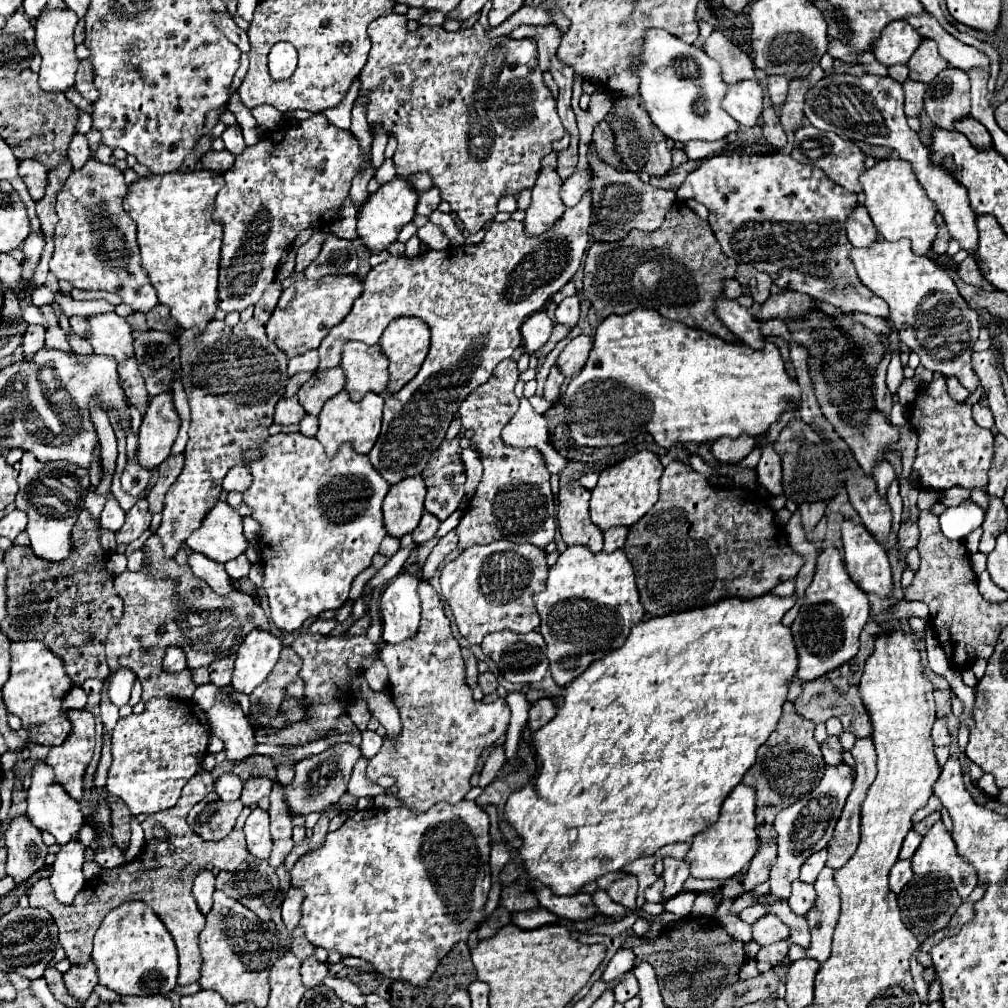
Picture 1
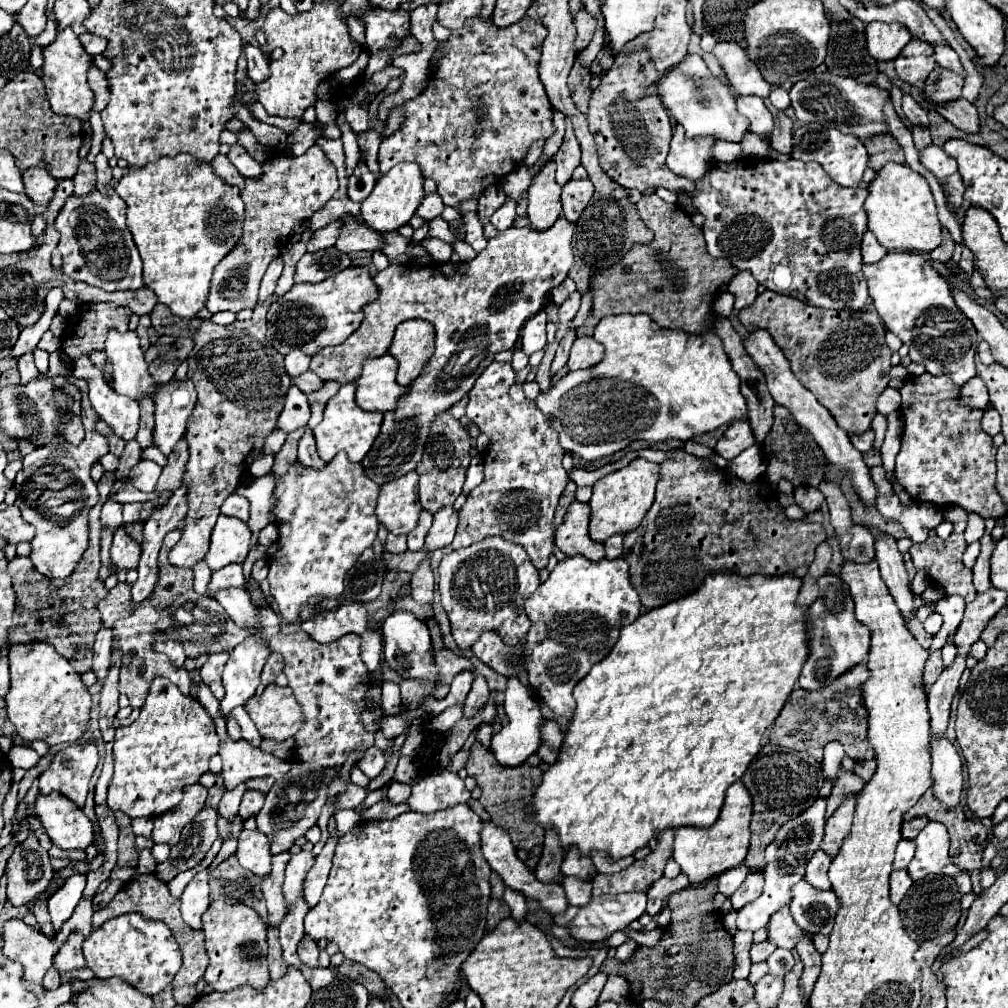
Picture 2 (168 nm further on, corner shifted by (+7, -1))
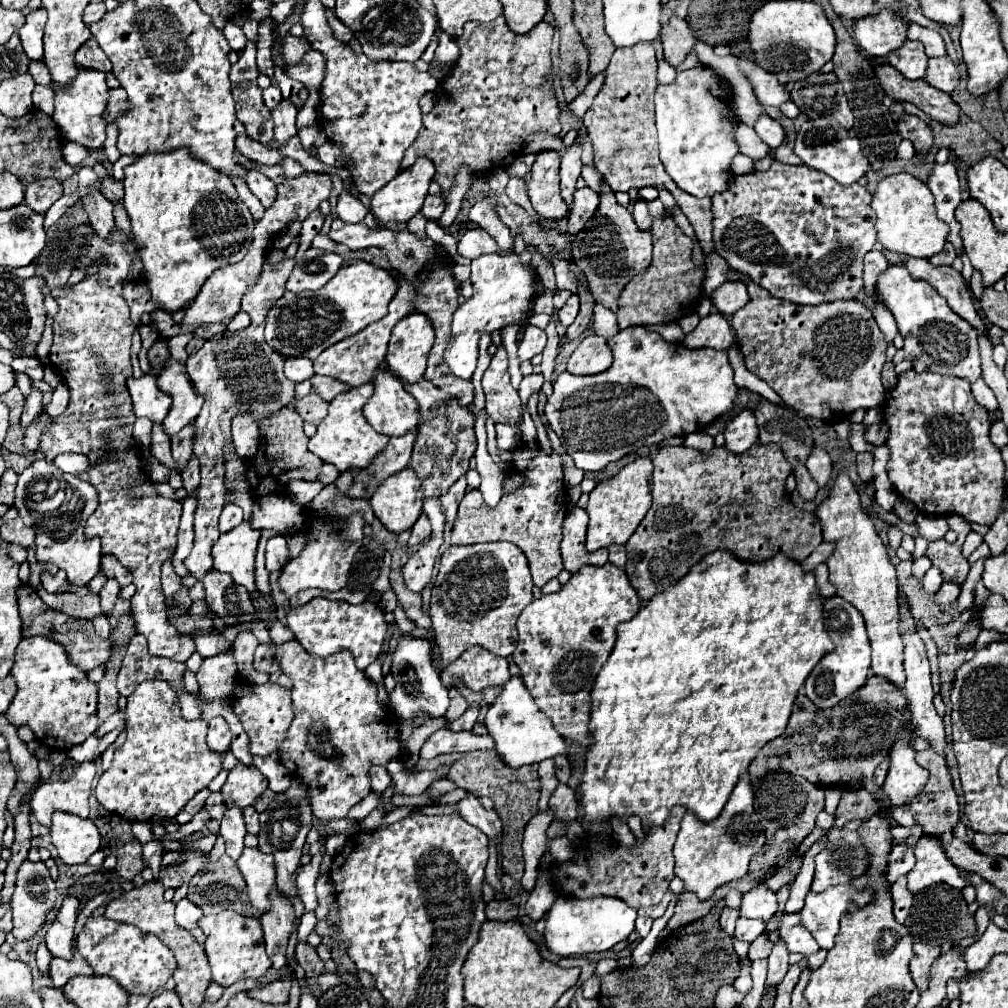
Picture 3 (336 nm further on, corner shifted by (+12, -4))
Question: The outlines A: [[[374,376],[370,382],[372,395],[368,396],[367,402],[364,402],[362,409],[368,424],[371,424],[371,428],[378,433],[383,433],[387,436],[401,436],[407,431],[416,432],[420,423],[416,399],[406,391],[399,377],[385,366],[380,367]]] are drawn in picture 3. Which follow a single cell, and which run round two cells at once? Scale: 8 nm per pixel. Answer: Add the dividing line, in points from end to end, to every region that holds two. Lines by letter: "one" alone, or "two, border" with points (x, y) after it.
A: one

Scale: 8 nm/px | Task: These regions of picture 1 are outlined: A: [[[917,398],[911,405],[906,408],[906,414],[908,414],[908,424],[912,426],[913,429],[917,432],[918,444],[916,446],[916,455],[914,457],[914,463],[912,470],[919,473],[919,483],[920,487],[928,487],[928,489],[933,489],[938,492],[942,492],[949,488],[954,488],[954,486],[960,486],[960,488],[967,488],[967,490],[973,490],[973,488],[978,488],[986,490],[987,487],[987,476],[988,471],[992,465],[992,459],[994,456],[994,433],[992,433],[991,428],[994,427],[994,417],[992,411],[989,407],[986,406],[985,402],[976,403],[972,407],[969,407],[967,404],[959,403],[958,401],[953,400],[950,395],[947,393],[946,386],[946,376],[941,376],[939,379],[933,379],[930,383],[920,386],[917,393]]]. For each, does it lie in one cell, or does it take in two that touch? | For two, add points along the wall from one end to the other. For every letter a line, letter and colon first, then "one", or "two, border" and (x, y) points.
A: two, border (972, 407), (970, 410), (973, 419), (980, 426), (989, 430)

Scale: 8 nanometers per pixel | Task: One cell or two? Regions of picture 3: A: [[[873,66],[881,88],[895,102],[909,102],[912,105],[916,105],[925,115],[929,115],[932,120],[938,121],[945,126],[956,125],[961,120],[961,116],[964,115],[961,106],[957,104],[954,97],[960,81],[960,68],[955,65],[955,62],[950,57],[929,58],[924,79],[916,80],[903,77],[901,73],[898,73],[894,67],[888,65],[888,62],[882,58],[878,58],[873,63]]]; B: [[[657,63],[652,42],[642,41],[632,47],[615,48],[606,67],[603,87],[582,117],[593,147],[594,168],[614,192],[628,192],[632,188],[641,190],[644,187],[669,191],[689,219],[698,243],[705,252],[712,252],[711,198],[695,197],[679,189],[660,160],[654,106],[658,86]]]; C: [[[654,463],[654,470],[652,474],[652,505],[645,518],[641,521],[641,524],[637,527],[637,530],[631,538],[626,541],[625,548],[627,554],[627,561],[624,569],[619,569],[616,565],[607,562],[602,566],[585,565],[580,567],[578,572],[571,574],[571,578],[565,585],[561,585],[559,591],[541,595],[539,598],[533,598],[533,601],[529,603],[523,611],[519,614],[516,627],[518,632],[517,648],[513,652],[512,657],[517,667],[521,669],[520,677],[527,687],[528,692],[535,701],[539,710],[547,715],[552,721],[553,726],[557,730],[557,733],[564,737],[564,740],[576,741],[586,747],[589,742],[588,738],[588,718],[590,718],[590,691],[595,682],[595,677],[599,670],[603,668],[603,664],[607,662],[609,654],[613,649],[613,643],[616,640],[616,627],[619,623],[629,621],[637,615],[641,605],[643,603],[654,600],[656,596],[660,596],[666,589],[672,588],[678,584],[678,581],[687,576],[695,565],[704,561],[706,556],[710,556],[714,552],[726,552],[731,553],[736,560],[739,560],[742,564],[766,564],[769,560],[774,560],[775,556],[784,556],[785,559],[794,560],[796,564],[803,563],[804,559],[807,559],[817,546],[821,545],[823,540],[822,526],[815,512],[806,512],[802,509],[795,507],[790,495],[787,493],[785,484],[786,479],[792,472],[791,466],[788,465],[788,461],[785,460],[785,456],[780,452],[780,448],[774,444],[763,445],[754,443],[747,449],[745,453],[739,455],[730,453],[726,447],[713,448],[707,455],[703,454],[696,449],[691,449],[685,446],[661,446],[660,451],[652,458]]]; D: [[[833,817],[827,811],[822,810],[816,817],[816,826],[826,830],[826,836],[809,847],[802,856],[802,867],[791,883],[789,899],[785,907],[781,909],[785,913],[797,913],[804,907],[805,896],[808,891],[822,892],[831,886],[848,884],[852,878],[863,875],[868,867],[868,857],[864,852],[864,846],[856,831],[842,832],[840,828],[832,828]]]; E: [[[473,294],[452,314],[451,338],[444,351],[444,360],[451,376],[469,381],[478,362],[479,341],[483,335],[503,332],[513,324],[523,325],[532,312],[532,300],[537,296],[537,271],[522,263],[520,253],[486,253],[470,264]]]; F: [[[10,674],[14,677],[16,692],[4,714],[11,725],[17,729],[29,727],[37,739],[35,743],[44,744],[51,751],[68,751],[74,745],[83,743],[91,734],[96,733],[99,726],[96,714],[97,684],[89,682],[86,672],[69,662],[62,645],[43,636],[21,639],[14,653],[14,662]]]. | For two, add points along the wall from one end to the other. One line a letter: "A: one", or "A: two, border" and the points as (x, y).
A: two, border (924, 79), (934, 88), (953, 95)
B: one
C: two, border (624, 569), (628, 583), (642, 603)
D: two, border (826, 835), (828, 839), (826, 844), (813, 860), (814, 869), (810, 889)
E: one
F: one

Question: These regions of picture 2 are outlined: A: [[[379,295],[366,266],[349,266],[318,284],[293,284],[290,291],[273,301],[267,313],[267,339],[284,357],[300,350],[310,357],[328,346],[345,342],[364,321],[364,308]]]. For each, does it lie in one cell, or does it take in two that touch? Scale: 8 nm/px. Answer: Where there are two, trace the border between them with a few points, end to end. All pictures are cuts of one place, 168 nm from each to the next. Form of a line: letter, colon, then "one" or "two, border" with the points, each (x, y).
A: one

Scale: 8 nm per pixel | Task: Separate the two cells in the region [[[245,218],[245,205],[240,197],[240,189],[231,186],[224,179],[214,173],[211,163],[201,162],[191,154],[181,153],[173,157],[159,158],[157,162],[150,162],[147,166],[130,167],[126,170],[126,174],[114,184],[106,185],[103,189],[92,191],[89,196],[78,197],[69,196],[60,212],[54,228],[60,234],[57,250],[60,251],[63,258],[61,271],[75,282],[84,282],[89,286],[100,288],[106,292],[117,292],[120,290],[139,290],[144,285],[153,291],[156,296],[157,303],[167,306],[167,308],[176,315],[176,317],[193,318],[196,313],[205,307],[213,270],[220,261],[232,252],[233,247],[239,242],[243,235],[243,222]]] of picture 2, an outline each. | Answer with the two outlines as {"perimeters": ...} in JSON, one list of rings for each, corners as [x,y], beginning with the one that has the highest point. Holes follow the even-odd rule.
{"perimeters":[[[[181,153],[173,157],[159,158],[157,162],[150,162],[147,166],[130,167],[119,181],[114,182],[115,192],[124,201],[127,209],[127,225],[136,243],[137,250],[143,260],[143,282],[156,296],[157,303],[167,306],[176,317],[193,318],[196,313],[205,307],[213,270],[220,261],[232,252],[233,247],[243,235],[243,222],[245,218],[245,205],[240,197],[240,189],[231,186],[224,179],[214,173],[211,163],[201,162],[191,154]]],[[[114,184],[106,185],[103,189],[98,188],[89,196],[69,196],[54,221],[54,228],[60,234],[57,250],[63,258],[61,271],[75,282],[84,282],[106,292],[139,290],[144,287],[143,260],[127,225],[126,205],[116,194]]]]}

